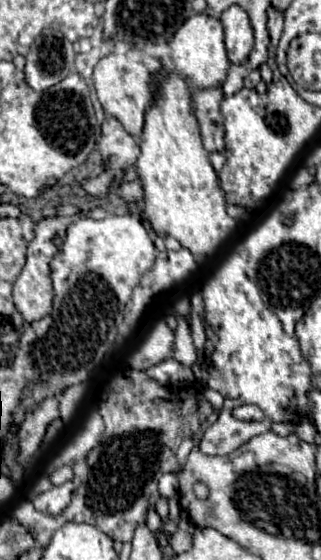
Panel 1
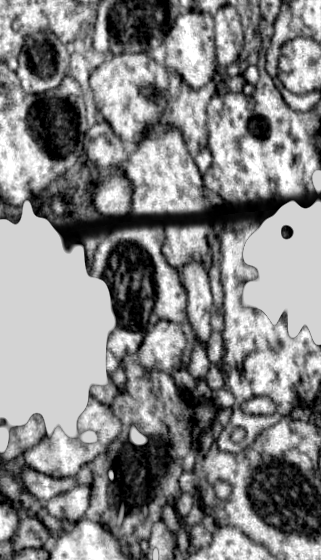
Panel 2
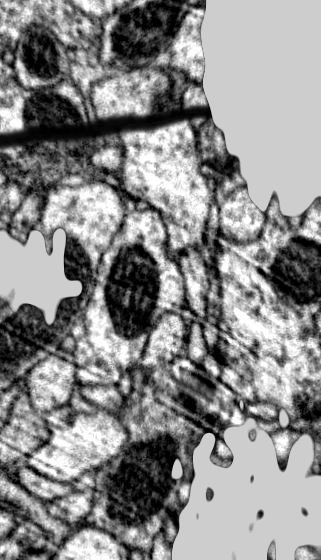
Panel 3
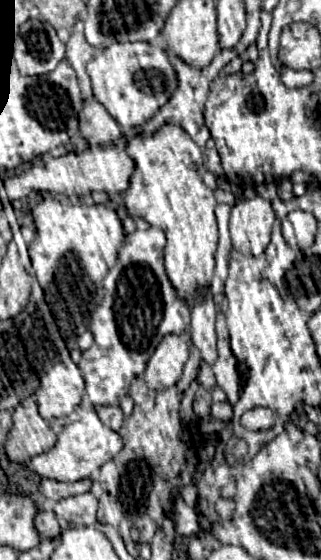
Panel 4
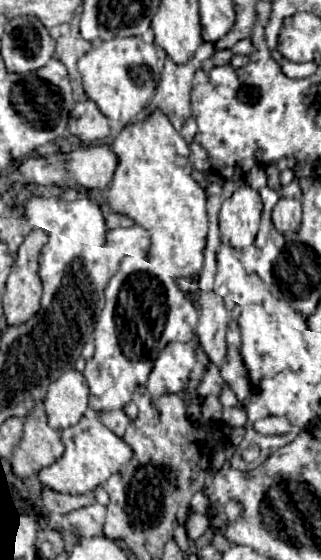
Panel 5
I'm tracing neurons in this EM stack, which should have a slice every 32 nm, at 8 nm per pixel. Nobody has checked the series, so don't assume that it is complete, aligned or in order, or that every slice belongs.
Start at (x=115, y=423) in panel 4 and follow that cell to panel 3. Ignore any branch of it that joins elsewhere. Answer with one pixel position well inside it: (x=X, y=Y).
(x=107, y=398)

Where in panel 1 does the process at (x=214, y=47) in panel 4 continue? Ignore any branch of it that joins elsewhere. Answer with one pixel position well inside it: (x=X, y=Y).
(x=200, y=59)

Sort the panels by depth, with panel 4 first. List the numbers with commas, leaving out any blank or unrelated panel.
4, 5, 2, 3, 1

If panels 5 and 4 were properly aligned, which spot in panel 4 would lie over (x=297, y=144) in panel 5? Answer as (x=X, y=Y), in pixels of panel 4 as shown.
(x=303, y=159)

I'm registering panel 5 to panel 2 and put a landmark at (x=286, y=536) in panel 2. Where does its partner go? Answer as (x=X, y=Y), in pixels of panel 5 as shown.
(x=296, y=549)

